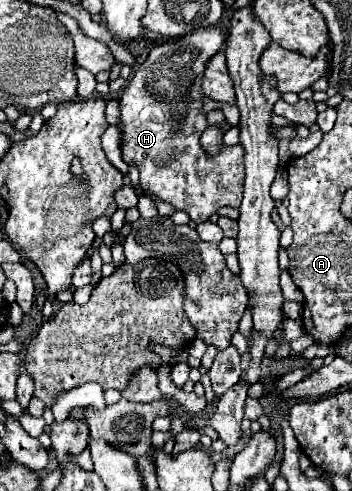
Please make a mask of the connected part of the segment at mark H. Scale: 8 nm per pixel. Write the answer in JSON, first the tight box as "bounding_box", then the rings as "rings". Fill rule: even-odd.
{"bounding_box":[119,26,243,224],"rings":[[[221,26],[201,28],[155,46],[119,96],[125,162],[133,160],[139,166],[141,186],[149,194],[187,212],[197,224],[209,220],[221,206],[239,208],[243,194],[243,146],[229,146],[213,158],[199,146],[199,136],[207,128],[201,114],[201,78],[207,60],[223,48],[225,30]]]}

